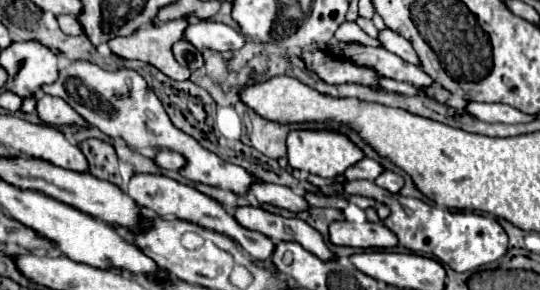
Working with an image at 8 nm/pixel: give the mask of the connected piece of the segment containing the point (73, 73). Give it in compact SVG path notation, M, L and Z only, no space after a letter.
M74 61L60 71L56 83L52 83L50 87L42 87L42 91L54 97L62 97L90 125L98 127L110 139L124 139L126 145L132 149L154 147L154 149L170 149L180 153L186 159L186 165L178 169L178 173L190 181L220 187L234 193L246 193L246 187L258 181L242 167L222 161L218 155L204 149L194 137L176 129L170 117L166 115L162 103L158 101L158 97L146 87L142 75L138 75L132 69L120 69L110 73L88 61Z

